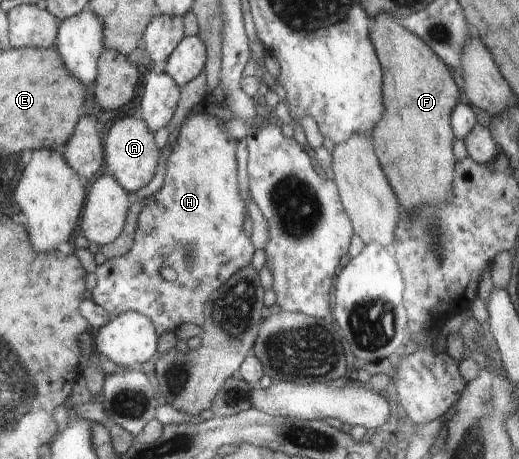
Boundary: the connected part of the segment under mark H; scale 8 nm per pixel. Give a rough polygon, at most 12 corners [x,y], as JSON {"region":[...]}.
{"region":[[190,113],[92,300],[202,327],[252,262],[236,142]]}

